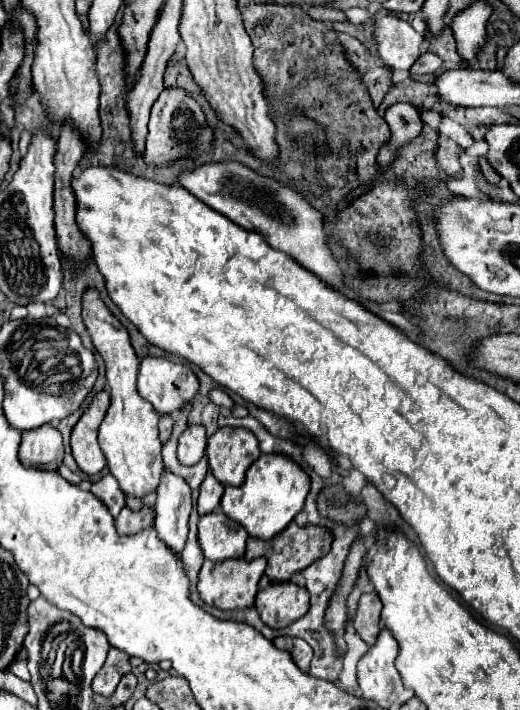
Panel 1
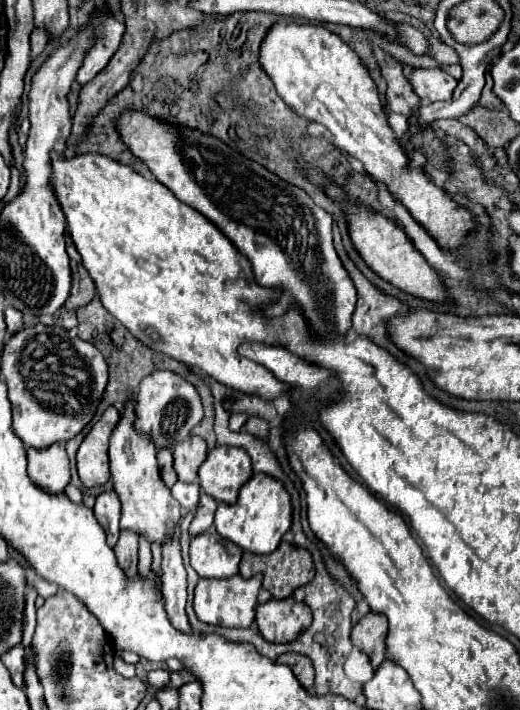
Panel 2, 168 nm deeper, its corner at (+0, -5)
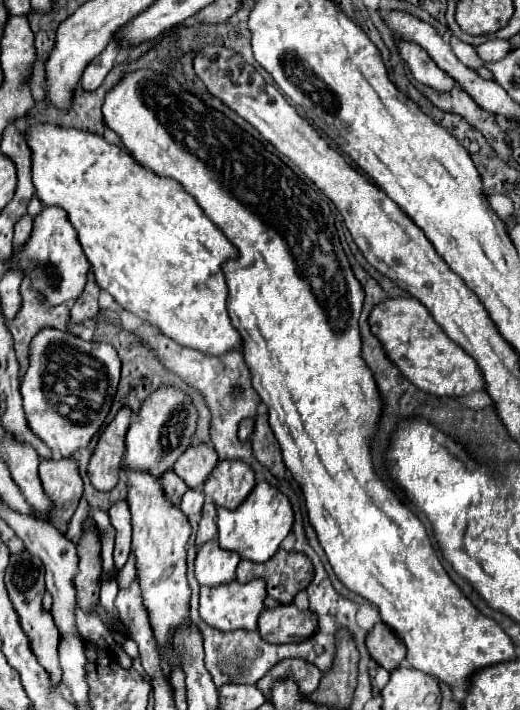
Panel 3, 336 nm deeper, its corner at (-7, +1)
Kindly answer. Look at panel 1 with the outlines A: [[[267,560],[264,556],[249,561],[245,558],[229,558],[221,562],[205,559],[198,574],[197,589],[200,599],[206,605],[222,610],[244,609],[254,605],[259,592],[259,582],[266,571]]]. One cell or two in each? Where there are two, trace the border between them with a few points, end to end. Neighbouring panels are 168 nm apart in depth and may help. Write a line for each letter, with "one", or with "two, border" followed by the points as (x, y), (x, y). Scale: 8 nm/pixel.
A: one

